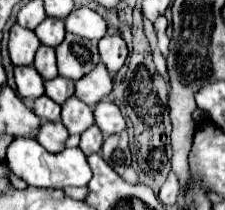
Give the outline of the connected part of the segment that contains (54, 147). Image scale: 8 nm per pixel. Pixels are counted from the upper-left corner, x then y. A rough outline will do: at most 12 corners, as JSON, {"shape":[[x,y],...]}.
{"shape":[[42,121],[34,139],[50,153],[64,149],[68,131],[60,121]]}

